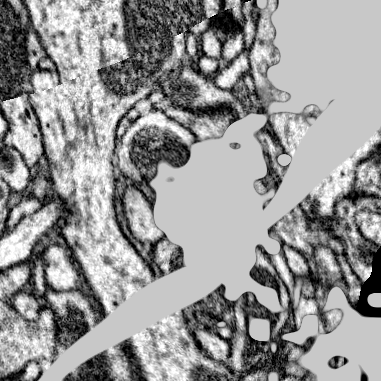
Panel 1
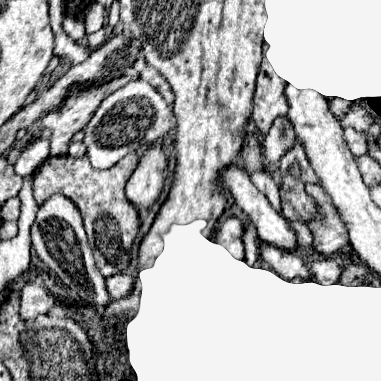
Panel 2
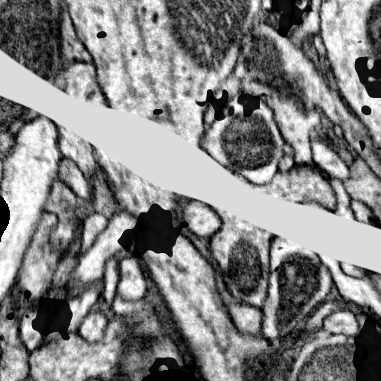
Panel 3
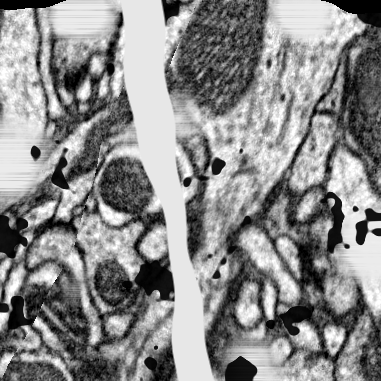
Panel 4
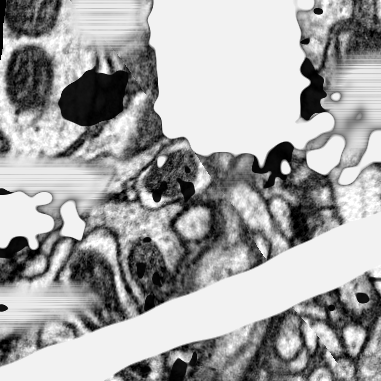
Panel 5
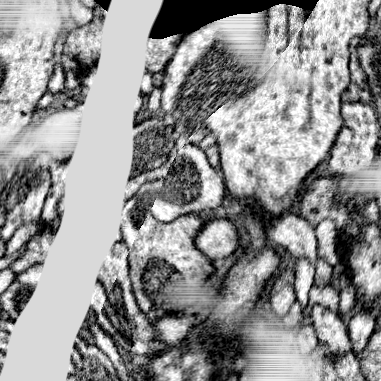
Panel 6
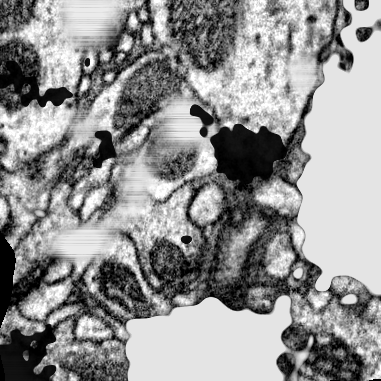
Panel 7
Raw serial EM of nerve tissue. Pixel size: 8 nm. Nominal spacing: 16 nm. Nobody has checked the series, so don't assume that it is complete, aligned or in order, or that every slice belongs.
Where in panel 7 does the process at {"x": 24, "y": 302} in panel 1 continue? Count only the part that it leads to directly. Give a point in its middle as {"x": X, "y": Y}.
{"x": 318, "y": 296}

